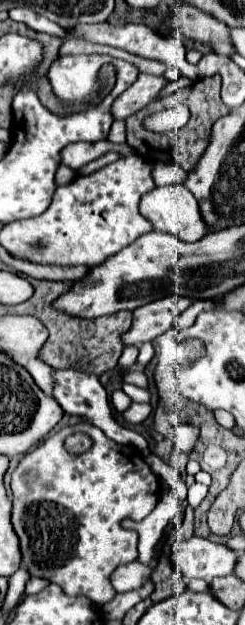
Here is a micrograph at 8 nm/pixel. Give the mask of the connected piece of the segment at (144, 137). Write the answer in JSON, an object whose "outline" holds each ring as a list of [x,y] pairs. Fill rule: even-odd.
{"outline":[[[213,75],[213,77],[203,77],[203,79],[197,79],[193,81],[189,87],[181,89],[175,99],[179,99],[179,103],[185,103],[191,111],[191,119],[185,127],[173,131],[173,133],[165,133],[165,135],[155,135],[149,133],[149,131],[137,131],[137,135],[133,135],[133,149],[145,157],[145,147],[155,147],[155,149],[161,149],[161,151],[171,151],[173,153],[173,161],[185,171],[185,173],[191,173],[197,165],[197,161],[201,159],[201,155],[205,153],[207,145],[209,145],[209,133],[211,133],[211,127],[213,123],[227,115],[229,109],[225,107],[225,103],[221,101],[221,77],[219,75]]]}

